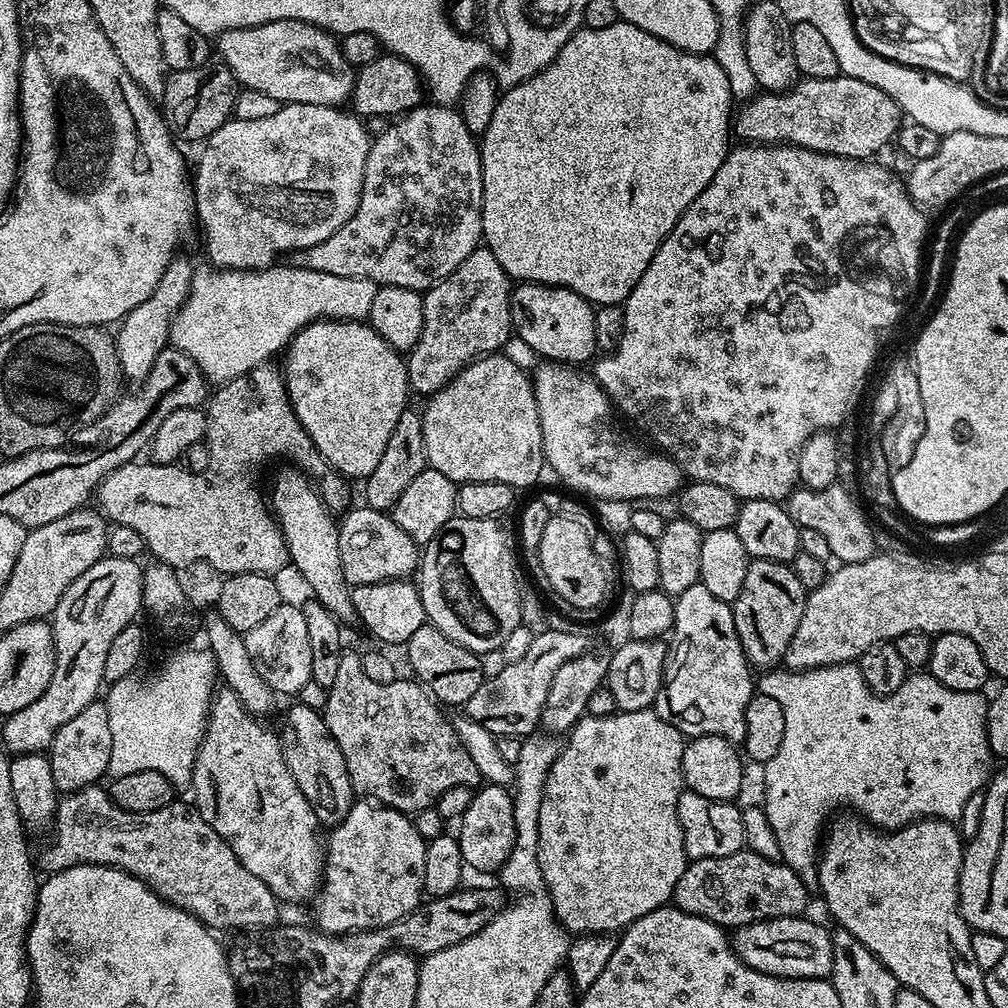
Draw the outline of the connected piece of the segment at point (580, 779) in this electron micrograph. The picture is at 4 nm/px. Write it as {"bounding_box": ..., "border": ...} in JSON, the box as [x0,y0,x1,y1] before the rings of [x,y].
{"bounding_box":[538,708,690,937],"border":[[[643,708],[633,712],[616,710],[611,716],[585,714],[573,726],[572,731],[567,733],[560,753],[550,766],[550,774],[544,783],[542,810],[538,810],[538,866],[542,870],[546,895],[552,902],[554,919],[565,933],[575,934],[577,937],[616,934],[633,924],[638,918],[665,907],[673,899],[678,886],[678,878],[682,878],[682,874],[688,869],[690,863],[690,858],[684,849],[682,826],[678,822],[676,813],[680,793],[685,791],[682,774],[682,754],[685,743],[684,735],[674,726],[667,724],[652,708]]]}

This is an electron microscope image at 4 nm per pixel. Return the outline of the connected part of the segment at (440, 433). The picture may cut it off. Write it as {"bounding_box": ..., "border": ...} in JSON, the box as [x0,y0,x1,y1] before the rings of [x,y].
{"bounding_box":[422,354,545,490],"border":[[[503,354],[482,356],[473,364],[467,364],[446,387],[440,388],[427,397],[425,404],[428,405],[422,408],[422,438],[424,439],[424,453],[428,459],[427,467],[446,474],[446,478],[450,478],[458,486],[466,482],[502,482],[517,490],[523,490],[523,488],[530,487],[539,478],[540,471],[545,471],[544,438],[540,419],[538,418],[538,406],[534,398],[532,381],[529,373],[525,369],[519,368],[514,362],[510,362],[508,356]]]}

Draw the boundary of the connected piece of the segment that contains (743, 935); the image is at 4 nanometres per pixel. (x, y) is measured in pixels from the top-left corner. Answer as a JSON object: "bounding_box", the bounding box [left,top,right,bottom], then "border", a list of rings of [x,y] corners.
{"bounding_box":[730,915,834,980],"border":[[[803,915],[783,916],[746,924],[731,933],[730,943],[736,956],[746,966],[767,976],[783,976],[789,980],[822,980],[831,977],[834,950],[832,932]]]}

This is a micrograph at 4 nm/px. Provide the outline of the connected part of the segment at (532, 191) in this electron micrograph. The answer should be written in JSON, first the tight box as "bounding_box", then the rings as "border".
{"bounding_box":[479,19,734,306],"border":[[[621,19],[614,26],[606,26],[606,30],[582,27],[569,38],[543,70],[534,73],[529,80],[509,87],[497,99],[493,118],[484,134],[479,137],[483,243],[492,251],[494,258],[498,258],[502,270],[513,281],[574,290],[574,294],[593,306],[623,305],[634,290],[638,278],[646,274],[646,266],[650,266],[650,258],[654,258],[658,246],[662,246],[694,198],[698,198],[714,174],[718,174],[718,166],[722,166],[730,151],[728,136],[730,140],[733,124],[734,101],[730,82],[715,55],[695,56],[683,52],[654,38],[654,34],[646,34],[646,30],[638,30],[638,26]]]}

